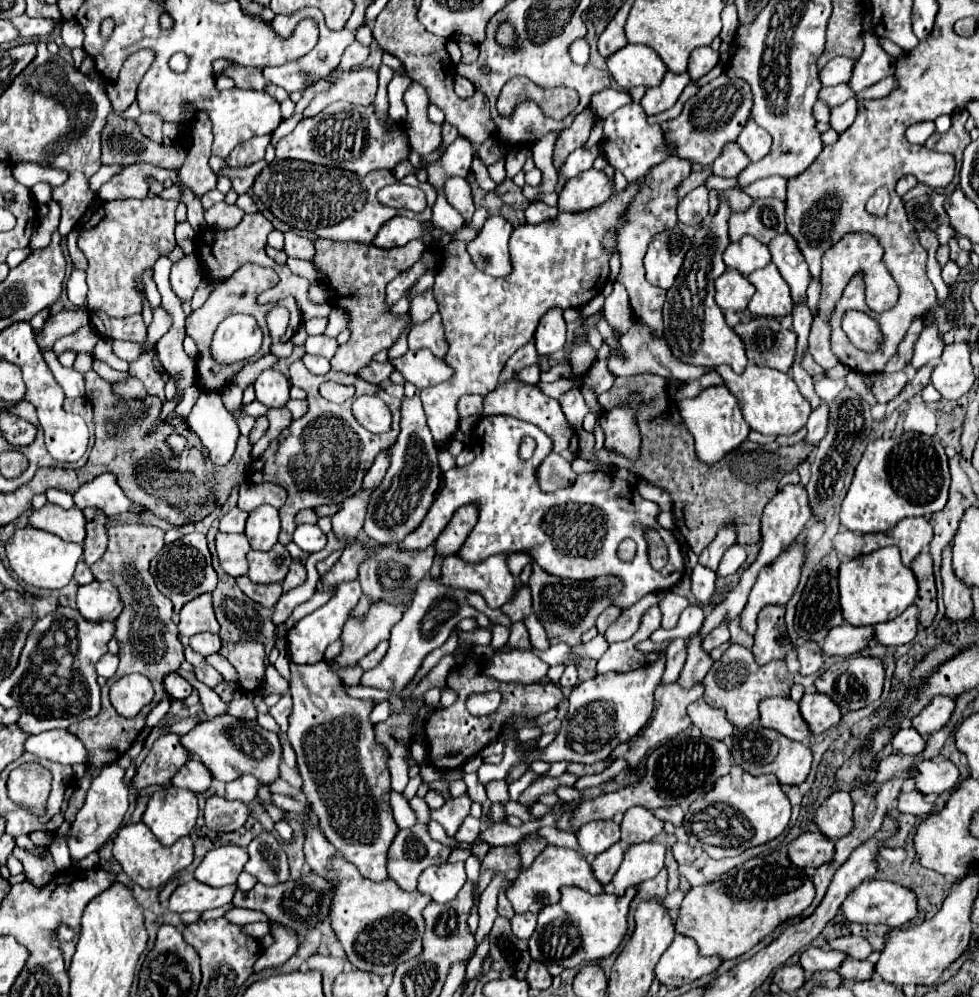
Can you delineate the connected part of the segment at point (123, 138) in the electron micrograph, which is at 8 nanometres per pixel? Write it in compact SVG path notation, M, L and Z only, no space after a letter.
M112 110L112 114L108 114L108 122L102 130L102 164L150 162L150 164L166 168L166 170L180 170L180 166L184 164L184 158L186 158L186 150L180 144L164 146L160 142L154 142L154 140L146 138L140 132L138 122L124 118L124 114L120 110Z

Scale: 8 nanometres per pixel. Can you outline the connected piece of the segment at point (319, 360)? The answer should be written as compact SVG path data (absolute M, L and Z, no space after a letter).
M305 354L302 358L306 368L313 374L325 374L331 369L330 361L322 356Z

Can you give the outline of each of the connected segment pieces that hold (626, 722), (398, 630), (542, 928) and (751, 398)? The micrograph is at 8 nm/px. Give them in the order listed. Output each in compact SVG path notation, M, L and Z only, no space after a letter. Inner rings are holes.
M662 656L656 664L648 668L632 670L626 674L598 674L574 686L570 692L570 708L566 718L562 720L558 736L542 754L536 754L536 760L540 758L550 764L560 760L582 764L606 760L620 742L628 742L628 738L634 738L648 724L654 710L654 690L660 684L664 662L666 660Z
M426 578L424 582L420 582L420 586L416 588L416 596L412 606L402 614L402 620L392 628L392 636L390 636L390 648L386 652L386 656L382 658L382 662L374 668L364 672L362 676L362 686L378 688L378 690L386 690L390 692L388 704L392 710L392 716L398 716L404 706L406 706L406 698L400 696L400 692L414 680L416 672L422 666L422 660L426 658L426 654L430 654L432 650L440 648L446 638L450 636L452 628L462 620L462 618L480 618L480 626L488 626L490 618L486 614L476 612L472 606L466 604L466 594L462 590L450 590L446 586L440 584L440 580L430 580Z
M564 886L562 898L554 906L546 906L538 914L538 926L528 942L530 956L546 966L558 964L562 968L576 968L586 962L600 962L608 958L626 936L630 902L634 900L638 888L630 888L624 896L616 894L598 894L592 896L586 890ZM558 960L558 962L546 962Z
M748 362L746 370L742 374L736 374L728 364L722 364L716 368L716 372L724 378L726 388L732 390L732 394L738 398L744 420L750 424L752 430L760 432L760 434L794 434L798 432L802 426L806 426L806 420L812 412L810 402L800 394L796 382L778 370L772 368L762 368L756 366L752 362Z

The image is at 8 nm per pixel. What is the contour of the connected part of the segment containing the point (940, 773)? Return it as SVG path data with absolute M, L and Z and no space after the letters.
M934 758L926 762L918 762L912 768L912 776L916 778L916 786L922 794L940 796L942 792L954 790L960 784L960 772L950 760Z

